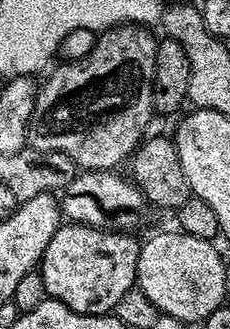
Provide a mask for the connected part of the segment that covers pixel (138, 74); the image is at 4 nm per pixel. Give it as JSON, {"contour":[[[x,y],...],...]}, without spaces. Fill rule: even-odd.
{"contour":[[[124,24],[113,26],[109,30],[102,31],[95,39],[93,52],[85,56],[80,62],[63,62],[47,78],[47,83],[38,87],[35,103],[33,104],[33,116],[27,125],[27,146],[33,150],[48,150],[49,152],[61,152],[67,154],[74,160],[80,171],[88,170],[110,170],[114,171],[119,165],[126,163],[135,152],[135,147],[144,139],[146,125],[149,124],[155,104],[155,47],[157,45],[156,35],[151,35],[148,27],[138,24]]]}

